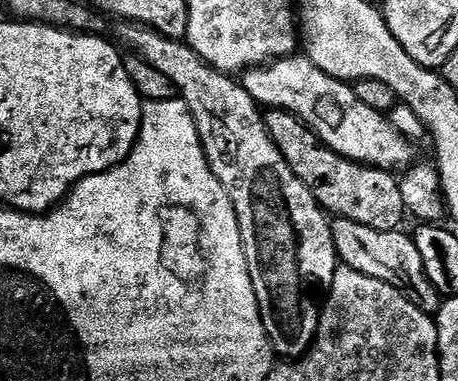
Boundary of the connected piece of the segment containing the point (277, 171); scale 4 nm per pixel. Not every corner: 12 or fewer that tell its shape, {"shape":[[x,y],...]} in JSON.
{"shape":[[128,21],[234,205],[273,352],[307,355],[329,216],[243,82]]}

